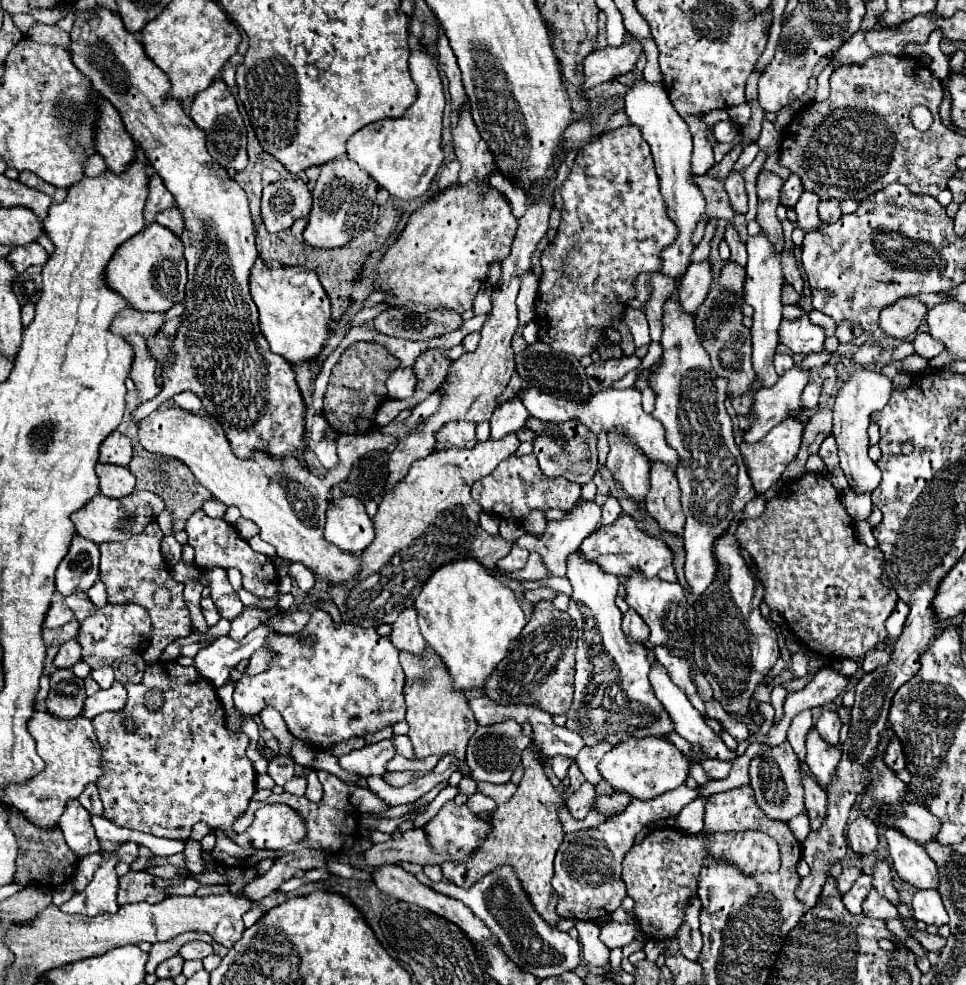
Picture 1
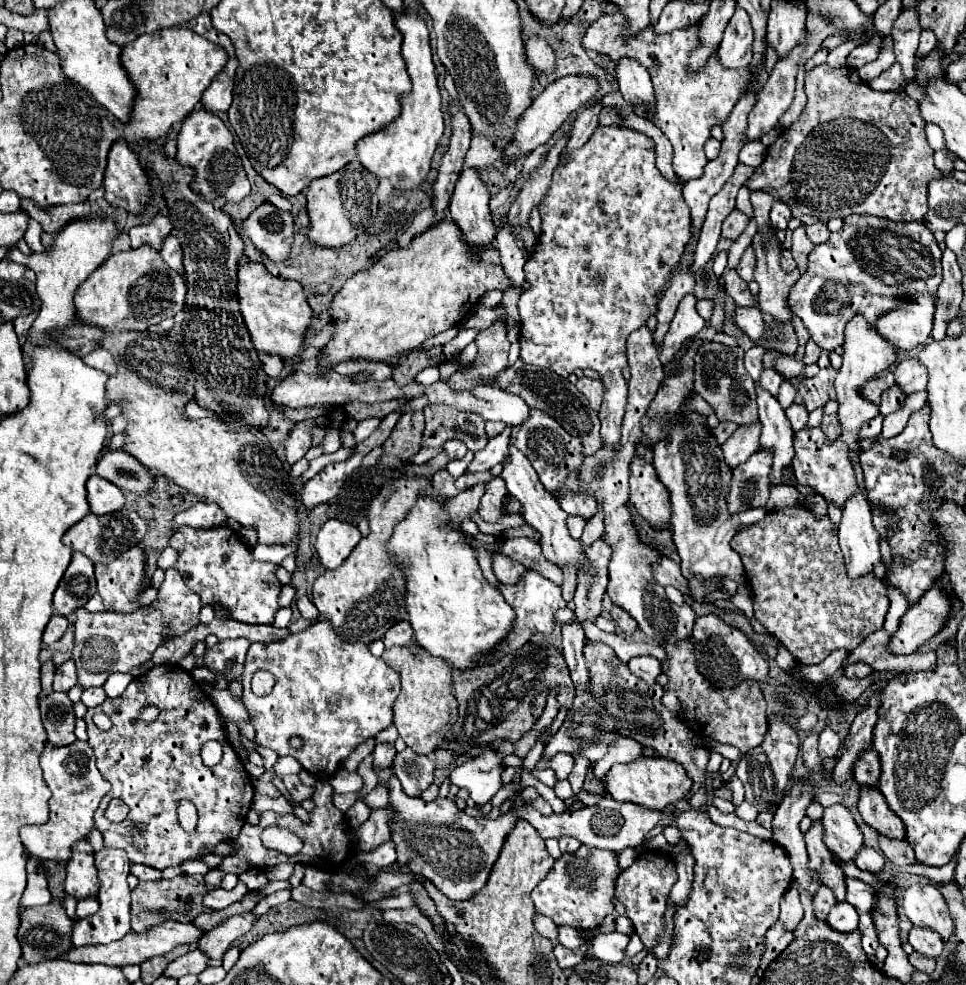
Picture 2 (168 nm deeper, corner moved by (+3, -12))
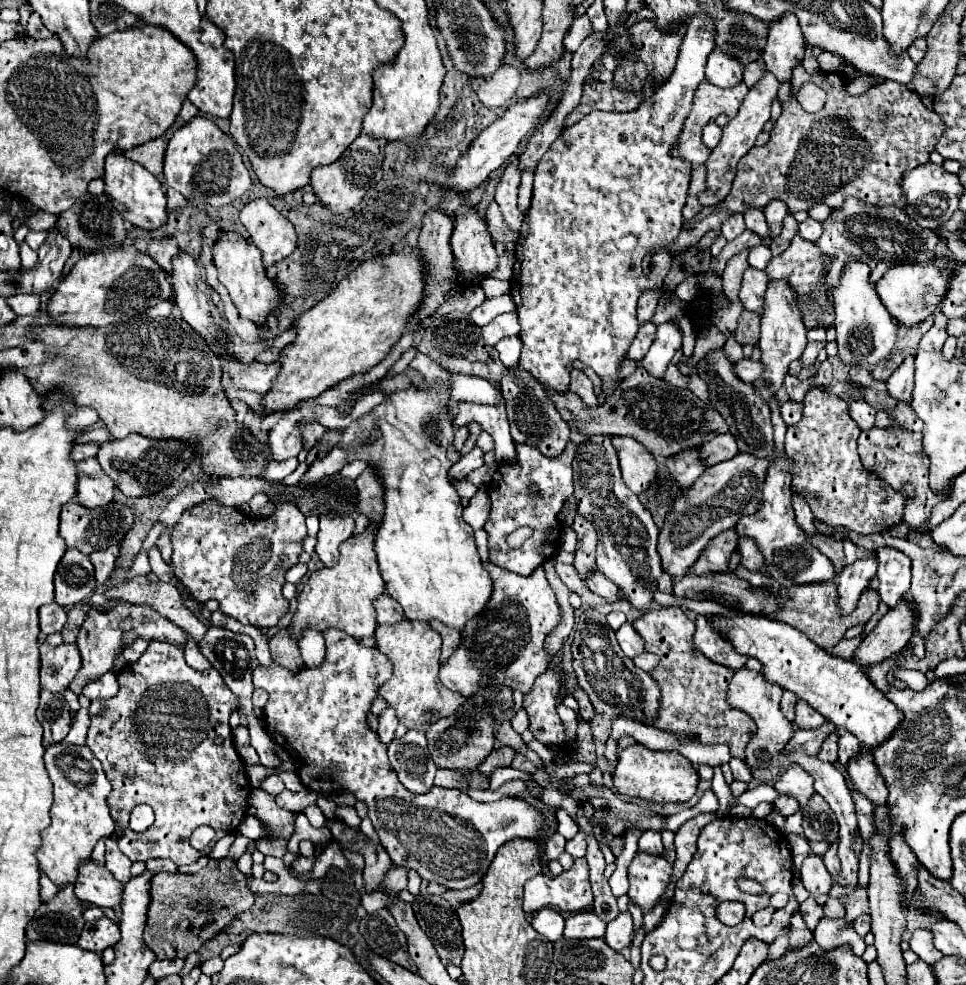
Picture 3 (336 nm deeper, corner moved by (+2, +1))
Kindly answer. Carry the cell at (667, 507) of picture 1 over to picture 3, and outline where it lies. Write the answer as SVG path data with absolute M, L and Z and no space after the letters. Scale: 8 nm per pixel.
M614 436L614 446L618 450L626 486L634 494L646 492L646 488L650 488L650 484L654 482L654 472L658 470L656 458L650 456L650 452L646 452L646 448L630 436Z

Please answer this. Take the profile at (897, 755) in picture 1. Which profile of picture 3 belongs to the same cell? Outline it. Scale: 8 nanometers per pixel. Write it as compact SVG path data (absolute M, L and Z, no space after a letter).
M842 732L840 736L840 746L838 746L838 754L840 754L840 764L846 766L854 756L858 756L858 752L864 752L864 744L858 742L858 738L854 738L854 734L850 732Z

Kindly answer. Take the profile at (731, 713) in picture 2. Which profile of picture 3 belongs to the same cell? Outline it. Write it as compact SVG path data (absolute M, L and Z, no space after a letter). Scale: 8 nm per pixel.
M672 606L650 610L632 626L644 638L646 652L660 656L658 668L650 672L662 690L660 718L654 722L654 726L680 736L694 736L702 744L726 744L730 746L732 756L744 760L744 748L756 734L756 724L752 716L726 704L726 692L734 670L714 664L712 660L706 660L706 656L698 656L698 650L694 648L696 624L684 614L682 608Z

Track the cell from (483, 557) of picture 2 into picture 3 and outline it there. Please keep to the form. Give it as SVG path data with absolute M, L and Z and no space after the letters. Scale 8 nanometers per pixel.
M480 528L480 530L474 532L474 536L476 536L476 546L478 546L478 552L480 552L480 558L488 560L490 554L488 554L488 534L486 534L486 530Z

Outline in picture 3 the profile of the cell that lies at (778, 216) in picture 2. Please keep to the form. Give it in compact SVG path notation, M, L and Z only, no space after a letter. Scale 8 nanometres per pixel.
M772 200L766 208L764 208L764 216L766 216L766 222L770 226L770 238L776 238L782 230L782 220L784 216L788 214L788 208L786 204L782 204L782 200Z

